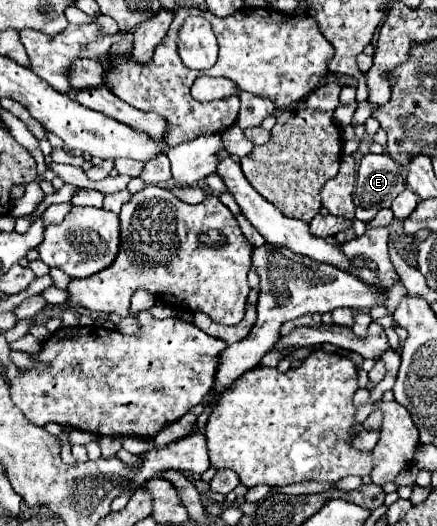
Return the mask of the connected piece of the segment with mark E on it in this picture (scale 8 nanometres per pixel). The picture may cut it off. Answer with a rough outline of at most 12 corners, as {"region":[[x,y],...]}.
{"region":[[386,153],[364,155],[354,191],[364,223],[406,185]]}

